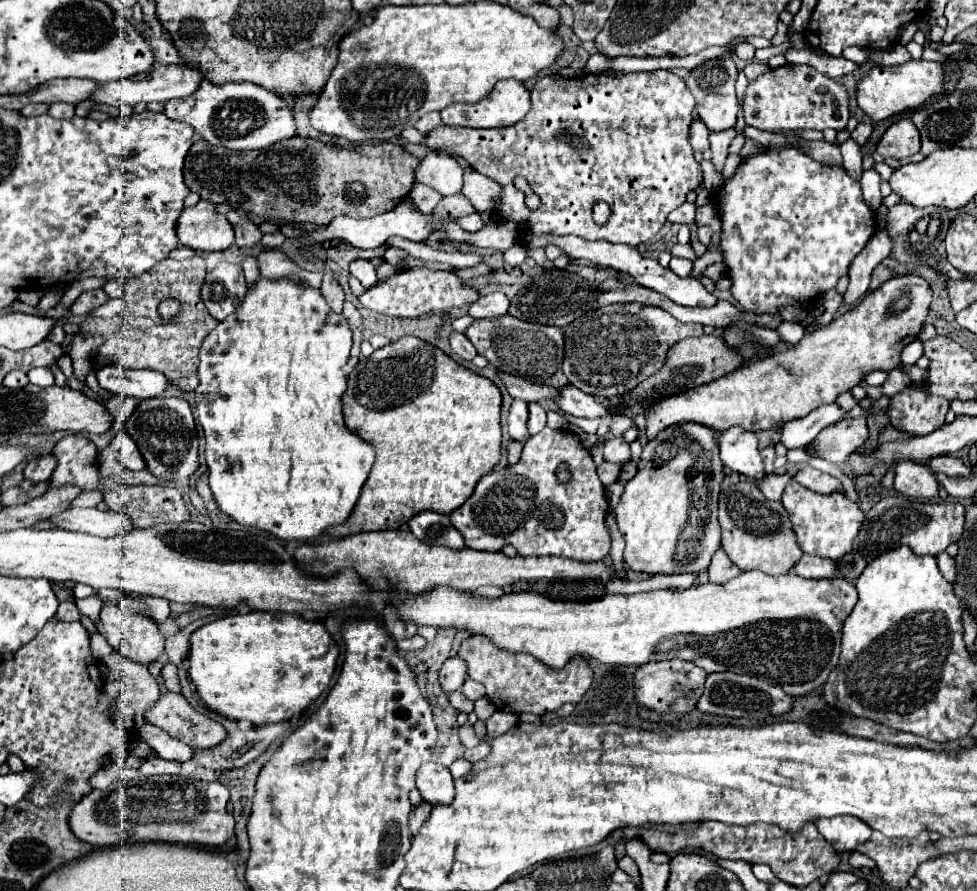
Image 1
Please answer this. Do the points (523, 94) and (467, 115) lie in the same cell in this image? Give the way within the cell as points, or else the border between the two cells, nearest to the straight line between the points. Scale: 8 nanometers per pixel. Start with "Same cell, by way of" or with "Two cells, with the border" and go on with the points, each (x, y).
Same cell, by way of (521, 93), (494, 112)

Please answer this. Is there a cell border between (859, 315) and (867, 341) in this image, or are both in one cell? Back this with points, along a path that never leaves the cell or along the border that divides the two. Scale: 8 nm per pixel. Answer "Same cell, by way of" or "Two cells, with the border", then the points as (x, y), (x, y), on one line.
Same cell, by way of (858, 328)

